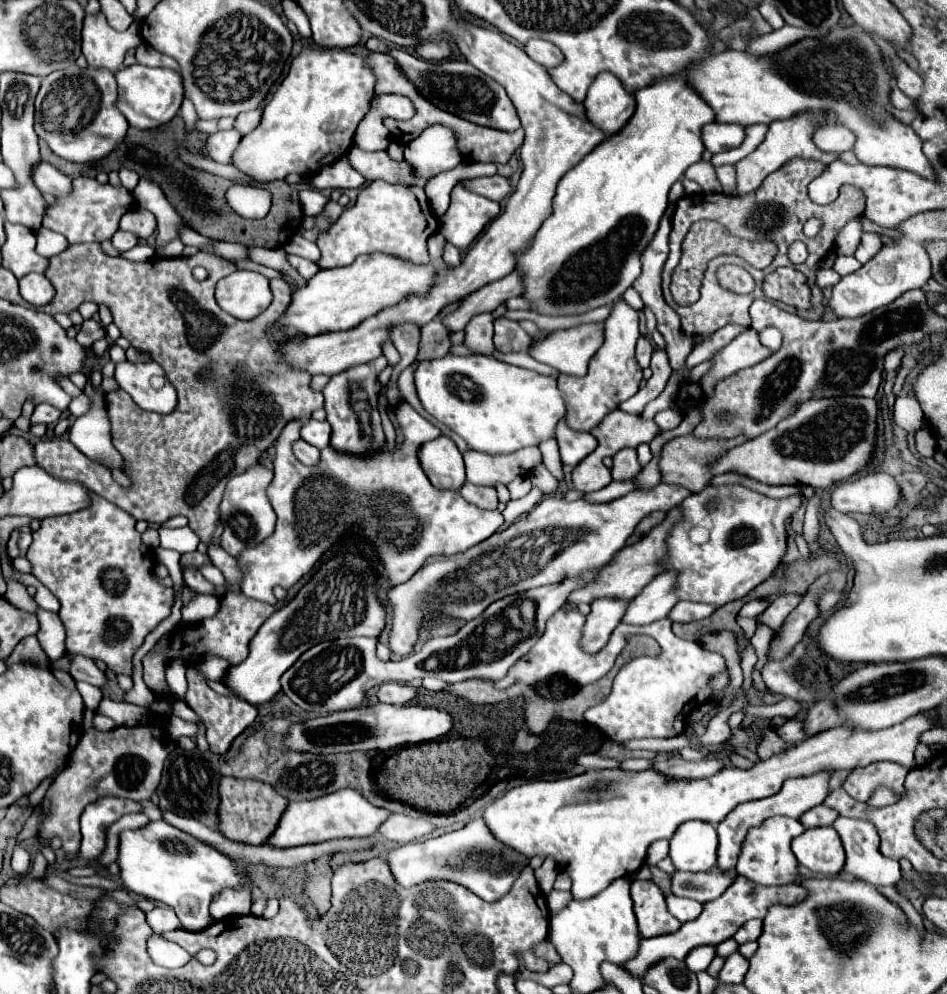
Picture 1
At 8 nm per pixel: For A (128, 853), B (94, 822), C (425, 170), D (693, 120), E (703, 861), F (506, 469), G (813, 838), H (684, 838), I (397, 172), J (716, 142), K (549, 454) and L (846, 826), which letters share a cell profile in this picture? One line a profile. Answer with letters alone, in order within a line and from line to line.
A
B
C
D
E H
F
G
I
J
K
L

